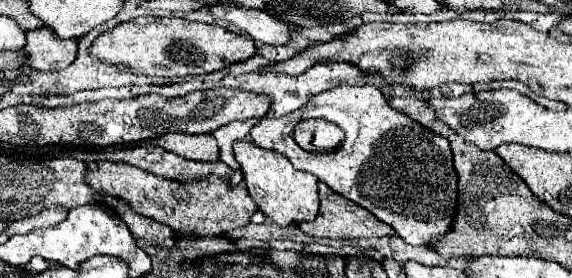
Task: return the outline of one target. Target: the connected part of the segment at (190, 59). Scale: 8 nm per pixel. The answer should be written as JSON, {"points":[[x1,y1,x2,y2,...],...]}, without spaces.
{"points":[[147,16,119,24,117,28,101,34,93,42,91,54,101,58,103,62,121,64,141,74,179,78,189,74,203,76,215,70,223,70,235,62,243,62,257,54,257,44,251,38,235,34,223,26]]}

